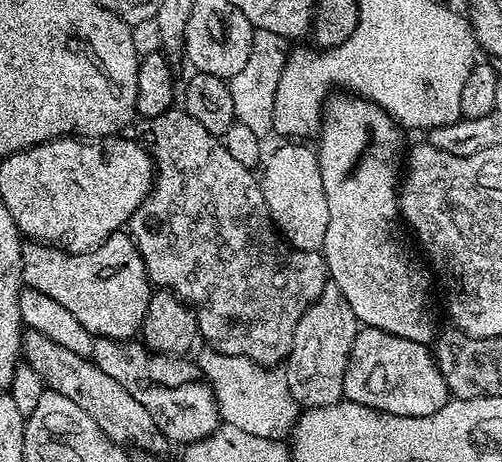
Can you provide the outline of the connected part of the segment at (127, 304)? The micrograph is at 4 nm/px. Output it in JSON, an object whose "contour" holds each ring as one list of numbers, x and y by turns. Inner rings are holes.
{"contour":[[126,231,113,233,111,237,95,245,89,253,68,253,57,245,27,240,22,247,22,279,25,288,40,291,48,295,48,299,56,299,60,307,72,311,72,315,76,315,76,323,83,325,95,338,107,337,113,341,133,338,141,330,152,292,144,259,133,237]]}

